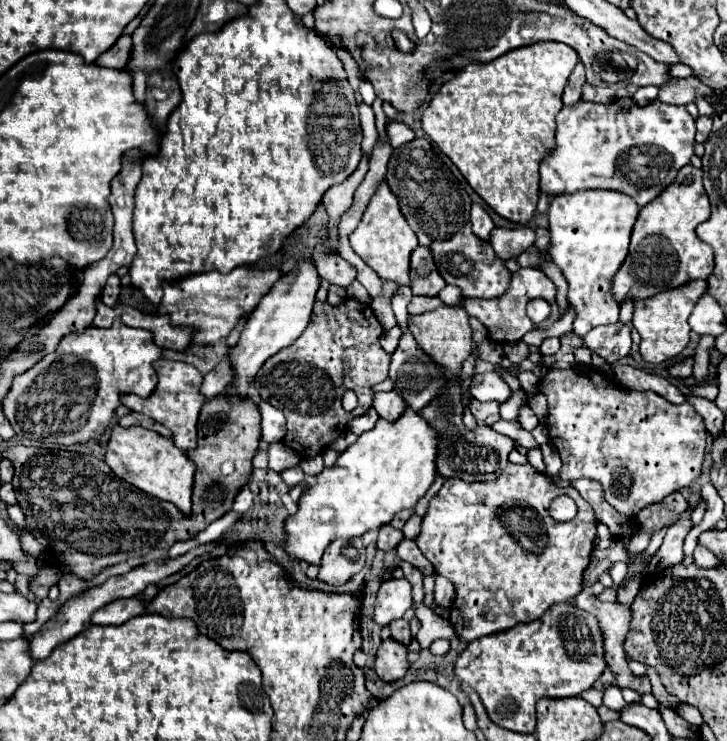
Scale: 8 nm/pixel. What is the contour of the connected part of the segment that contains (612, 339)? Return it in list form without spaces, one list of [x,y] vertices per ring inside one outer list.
[[[620,322],[592,328],[588,334],[582,336],[582,342],[588,350],[602,356],[608,364],[616,364],[618,360],[626,358],[632,346],[630,328]]]

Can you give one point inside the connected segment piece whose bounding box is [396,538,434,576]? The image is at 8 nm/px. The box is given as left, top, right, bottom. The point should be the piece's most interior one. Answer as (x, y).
(408, 551)

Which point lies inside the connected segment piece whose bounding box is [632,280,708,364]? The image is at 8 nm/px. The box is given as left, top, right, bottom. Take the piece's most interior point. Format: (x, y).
(662, 321)

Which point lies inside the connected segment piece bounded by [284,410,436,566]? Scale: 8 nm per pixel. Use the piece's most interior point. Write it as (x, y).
(389, 468)

